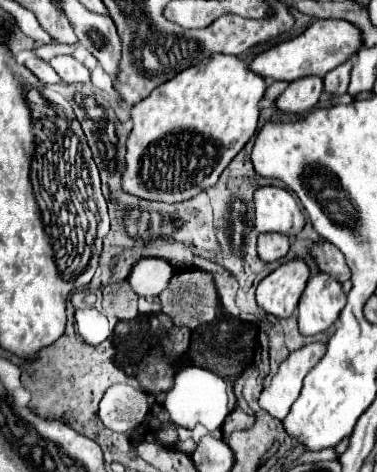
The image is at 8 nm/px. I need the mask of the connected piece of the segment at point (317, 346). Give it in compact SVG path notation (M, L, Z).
M311 343L289 353L289 357L279 365L279 371L275 373L271 385L263 389L259 405L277 419L287 417L291 405L299 397L299 389L303 387L305 375L319 363L323 353L323 343Z

